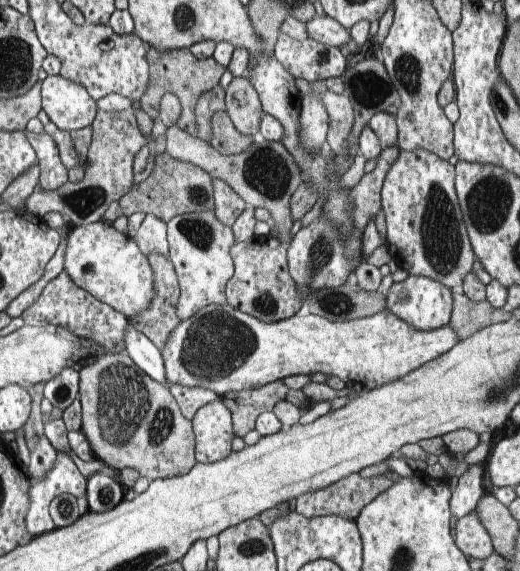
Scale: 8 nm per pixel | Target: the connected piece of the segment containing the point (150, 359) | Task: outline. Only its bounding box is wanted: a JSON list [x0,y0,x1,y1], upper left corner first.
[125,324,167,386]

